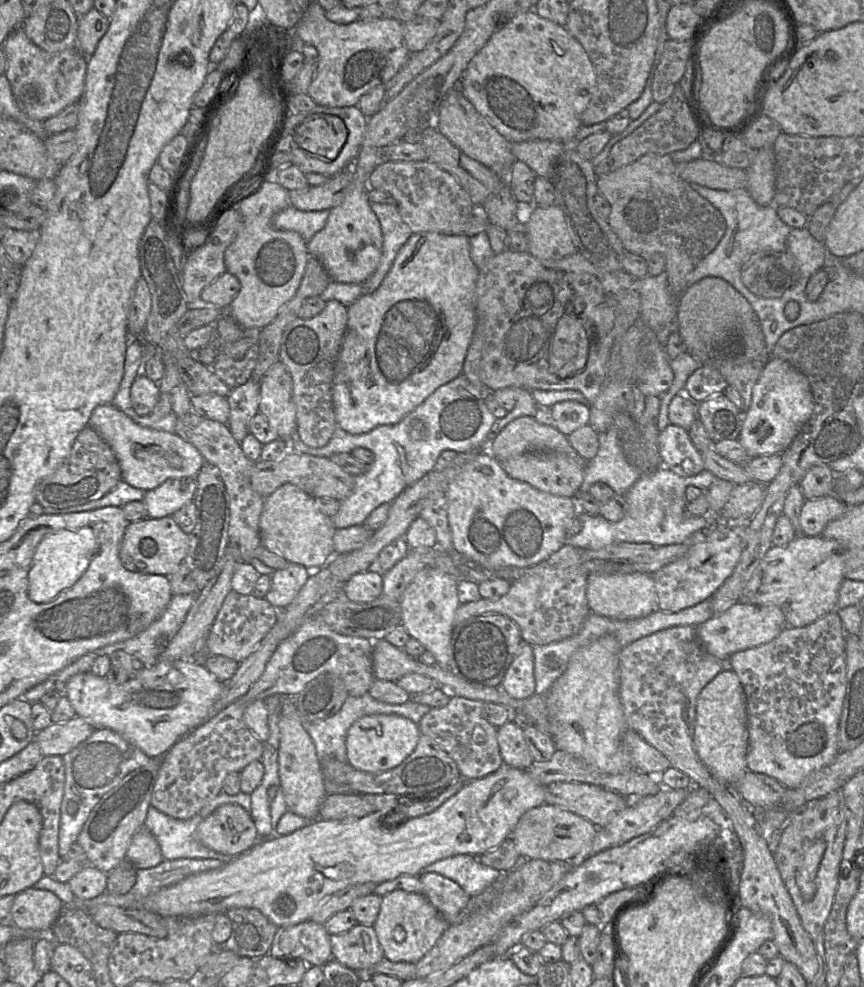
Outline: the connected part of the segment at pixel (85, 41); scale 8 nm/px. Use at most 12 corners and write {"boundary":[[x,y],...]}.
{"boundary":[[96,8],[78,17],[77,49],[91,56],[110,18]]}

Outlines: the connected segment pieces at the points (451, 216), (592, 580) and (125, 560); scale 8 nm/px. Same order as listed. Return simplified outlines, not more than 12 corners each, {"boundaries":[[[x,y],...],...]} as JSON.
{"boundaries":[[[381,161],[412,233],[463,234],[473,203],[429,161]],[[644,572],[591,573],[591,612],[617,620],[659,609]],[[172,516],[131,522],[124,567],[169,577],[190,536]]]}

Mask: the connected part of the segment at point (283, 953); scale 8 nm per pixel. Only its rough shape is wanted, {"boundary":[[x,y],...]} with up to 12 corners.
{"boundary":[[324,924],[279,927],[269,953],[322,967],[332,958]]}

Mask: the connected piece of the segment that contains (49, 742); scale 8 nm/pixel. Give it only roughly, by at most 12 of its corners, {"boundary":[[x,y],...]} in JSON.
{"boundary":[[83,717],[51,723],[33,741],[63,756],[95,730]]}

